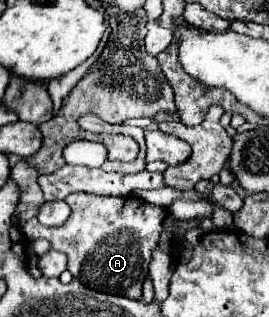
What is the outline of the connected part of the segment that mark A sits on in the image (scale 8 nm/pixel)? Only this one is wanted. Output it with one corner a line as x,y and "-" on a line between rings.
70,194
66,202
72,208
72,214
64,226
48,228
34,218
20,228
30,240
46,238
54,250
64,252
68,256
68,270
84,286
140,300
142,282
148,276
150,254
158,244
162,220
168,216
166,208
152,206
134,196

